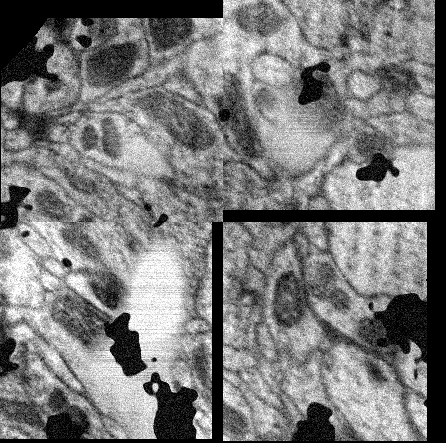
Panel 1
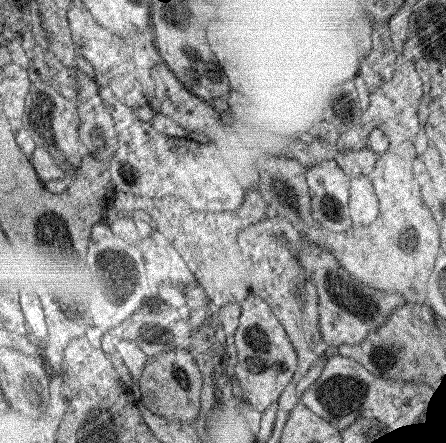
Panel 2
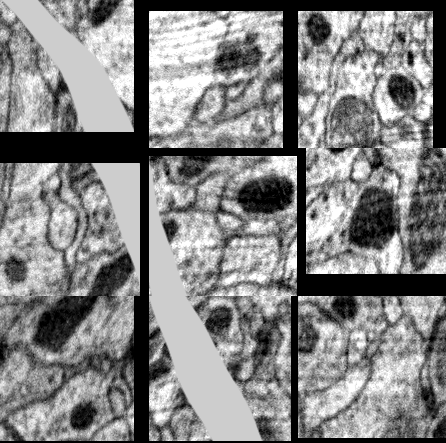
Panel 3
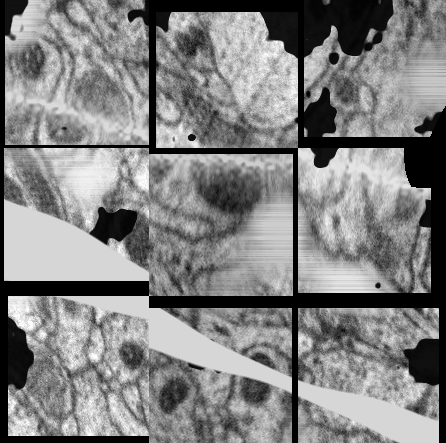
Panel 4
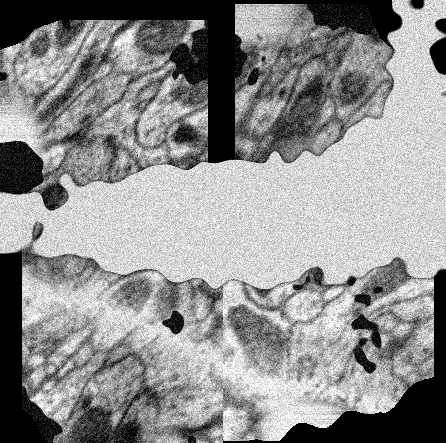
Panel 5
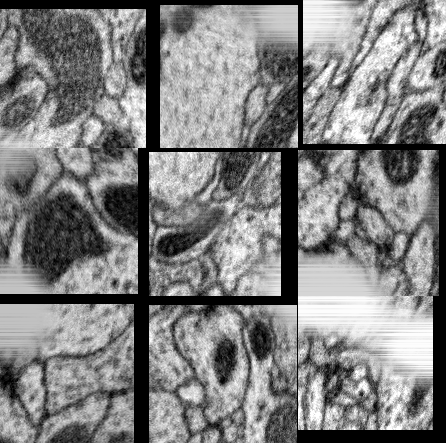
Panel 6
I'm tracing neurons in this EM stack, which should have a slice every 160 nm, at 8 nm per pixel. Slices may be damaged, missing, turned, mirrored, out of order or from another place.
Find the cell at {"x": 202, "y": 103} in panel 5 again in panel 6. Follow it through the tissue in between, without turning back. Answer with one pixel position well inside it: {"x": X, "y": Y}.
{"x": 236, "y": 247}

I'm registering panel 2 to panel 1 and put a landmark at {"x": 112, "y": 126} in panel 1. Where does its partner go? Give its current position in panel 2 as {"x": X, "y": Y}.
{"x": 281, "y": 359}

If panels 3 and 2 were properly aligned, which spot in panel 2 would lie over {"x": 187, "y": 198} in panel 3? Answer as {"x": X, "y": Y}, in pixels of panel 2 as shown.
{"x": 278, "y": 211}

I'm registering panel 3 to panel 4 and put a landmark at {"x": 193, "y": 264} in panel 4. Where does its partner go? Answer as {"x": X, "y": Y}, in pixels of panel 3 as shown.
{"x": 290, "y": 246}

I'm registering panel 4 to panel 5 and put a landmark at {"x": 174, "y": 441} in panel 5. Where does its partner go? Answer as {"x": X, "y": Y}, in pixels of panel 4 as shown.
{"x": 412, "y": 400}

